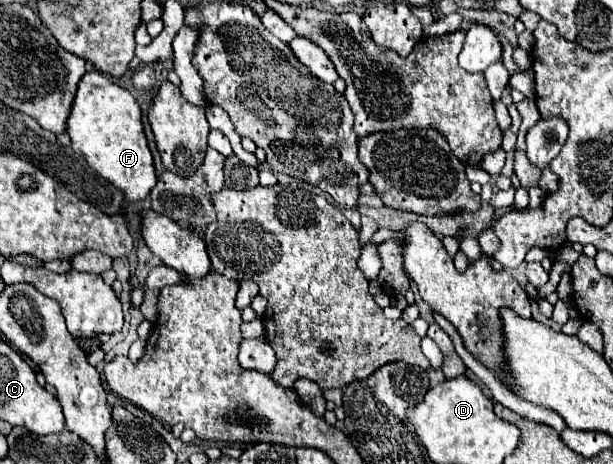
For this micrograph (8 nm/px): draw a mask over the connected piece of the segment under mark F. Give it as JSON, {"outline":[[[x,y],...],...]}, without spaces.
{"outline":[[[99,71],[85,73],[79,81],[71,115],[67,119],[71,147],[81,153],[91,169],[125,193],[125,201],[143,201],[157,183],[153,155],[141,123],[141,107],[135,97]]]}

